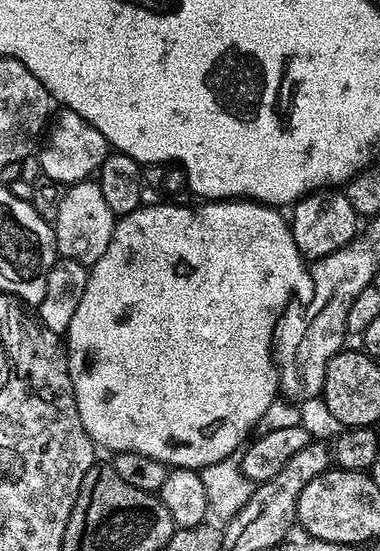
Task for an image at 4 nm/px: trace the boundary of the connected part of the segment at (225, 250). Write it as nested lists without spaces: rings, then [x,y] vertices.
[[[247,198],[204,202],[197,212],[192,208],[183,208],[180,204],[183,203],[165,202],[139,207],[128,216],[117,219],[110,246],[106,246],[106,254],[102,254],[102,258],[98,258],[98,262],[90,266],[86,291],[82,293],[82,302],[78,302],[78,311],[70,321],[66,333],[66,347],[78,414],[93,444],[101,449],[109,448],[109,453],[112,454],[137,452],[150,458],[158,458],[172,468],[199,470],[214,462],[222,462],[227,456],[236,456],[255,429],[258,418],[262,418],[266,406],[278,399],[281,391],[280,368],[272,361],[272,335],[275,334],[276,323],[287,310],[292,295],[299,288],[307,286],[309,265],[294,242],[285,213],[283,216],[280,213],[283,211],[275,207],[257,204]]]

